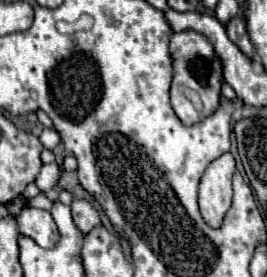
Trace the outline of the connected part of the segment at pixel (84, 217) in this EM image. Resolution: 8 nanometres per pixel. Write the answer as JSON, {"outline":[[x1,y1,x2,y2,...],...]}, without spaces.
{"outline":[[80,199,80,201,74,201,72,203,72,217,74,217,74,223,76,227,82,231,82,233,88,233,90,229,94,229,96,225,100,225,100,215,98,211,92,207,90,201,86,199]]}

